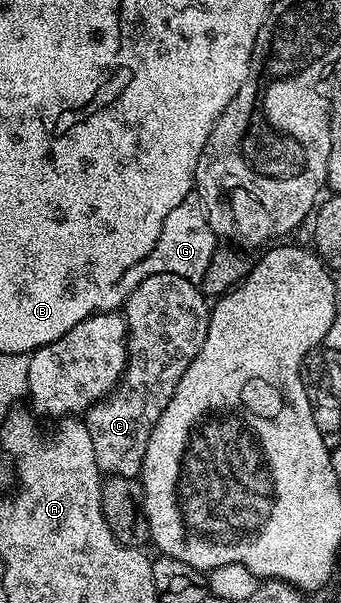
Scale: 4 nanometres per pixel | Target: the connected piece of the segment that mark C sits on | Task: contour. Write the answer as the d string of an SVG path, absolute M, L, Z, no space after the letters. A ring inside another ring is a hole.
M173 274L148 277L125 298L122 305L121 312L127 323L127 366L124 367L123 378L115 386L115 390L91 406L85 414L85 420L89 435L93 439L93 451L100 474L138 478L143 472L145 447L149 447L149 435L157 419L161 419L161 411L165 411L169 399L173 399L173 391L177 383L181 383L181 375L185 375L189 363L205 343L211 310L208 298L196 282Z

